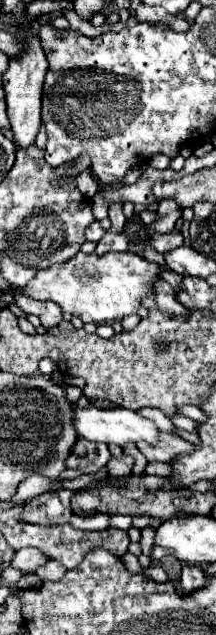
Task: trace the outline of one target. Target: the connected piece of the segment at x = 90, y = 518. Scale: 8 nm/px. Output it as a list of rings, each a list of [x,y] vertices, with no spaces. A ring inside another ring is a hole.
[[[56,489],[50,493],[42,493],[32,501],[28,501],[24,511],[20,513],[20,519],[38,525],[70,523],[82,531],[104,531],[108,527],[102,515],[98,515],[100,523],[96,523],[96,515],[76,515],[70,507],[70,499],[72,499],[70,489]]]

